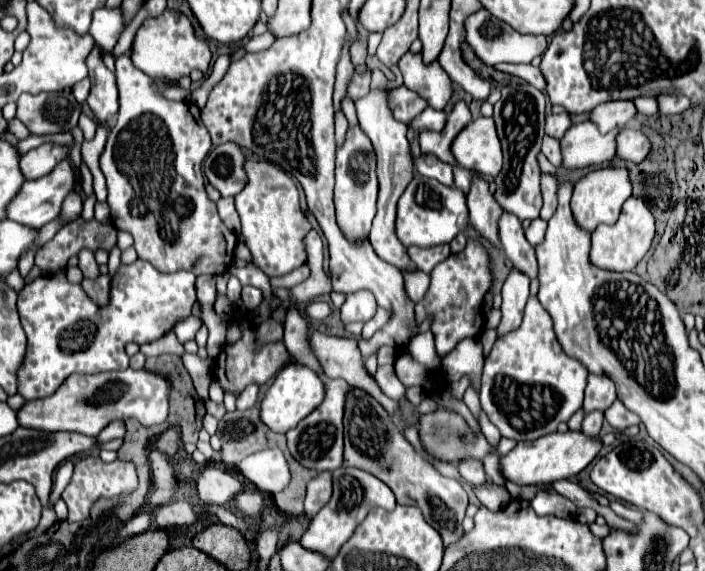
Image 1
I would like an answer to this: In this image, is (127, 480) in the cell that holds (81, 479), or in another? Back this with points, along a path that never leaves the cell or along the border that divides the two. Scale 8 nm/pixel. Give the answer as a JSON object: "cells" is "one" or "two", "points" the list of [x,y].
{"cells":"one","points":[[105,480]]}

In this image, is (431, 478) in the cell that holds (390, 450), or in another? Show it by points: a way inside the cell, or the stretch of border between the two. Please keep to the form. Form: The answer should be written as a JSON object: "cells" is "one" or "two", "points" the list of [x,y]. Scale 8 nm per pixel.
{"cells":"one","points":[[407,472]]}

